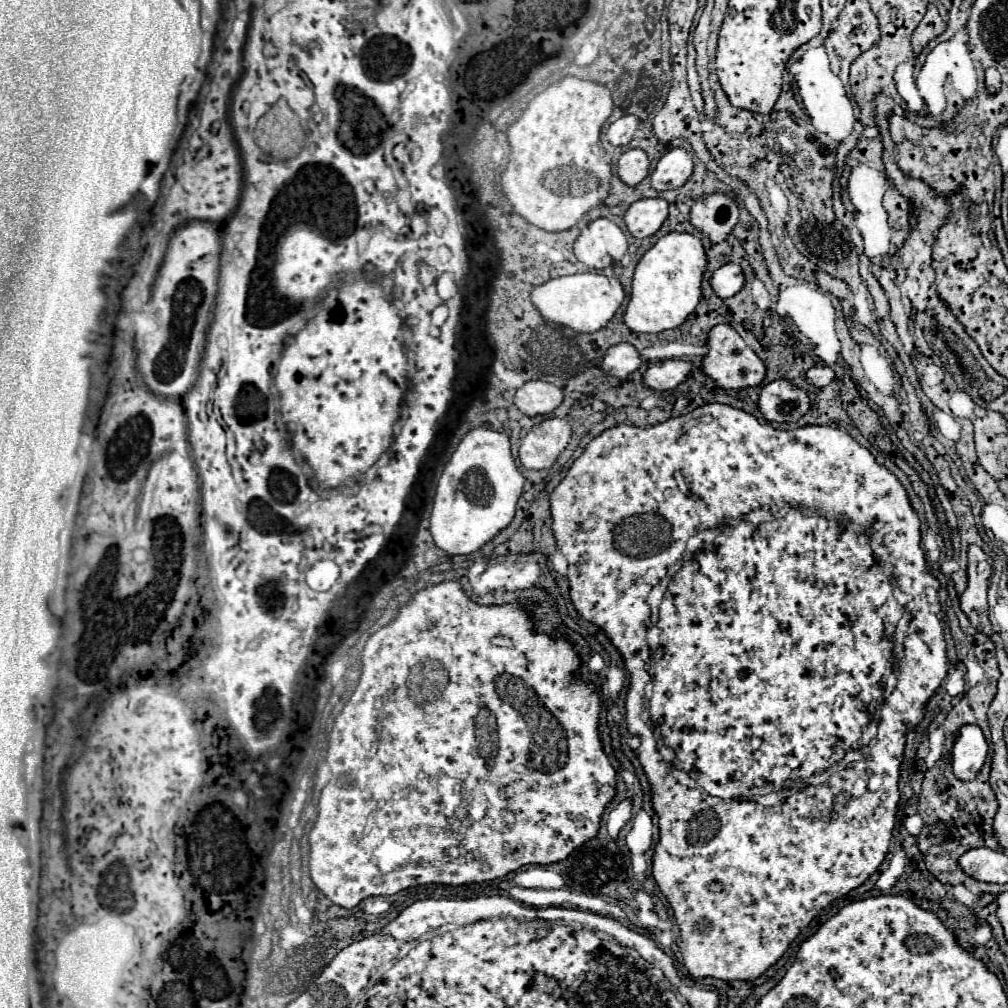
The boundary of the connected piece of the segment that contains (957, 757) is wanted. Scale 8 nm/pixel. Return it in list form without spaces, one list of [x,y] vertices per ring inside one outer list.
[[[963,725],[951,749],[955,777],[963,781],[973,781],[985,765],[987,753],[989,745],[983,737],[983,731],[977,725]]]

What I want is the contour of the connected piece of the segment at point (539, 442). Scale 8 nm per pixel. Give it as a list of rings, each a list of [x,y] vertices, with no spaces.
[[[545,419],[521,441],[519,459],[527,469],[549,469],[571,441],[567,419]]]

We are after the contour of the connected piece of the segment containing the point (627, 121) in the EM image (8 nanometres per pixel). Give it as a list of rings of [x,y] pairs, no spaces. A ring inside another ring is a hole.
[[[625,115],[625,117],[611,123],[611,127],[607,131],[607,139],[615,147],[627,145],[635,137],[637,129],[639,129],[639,119],[635,115]]]

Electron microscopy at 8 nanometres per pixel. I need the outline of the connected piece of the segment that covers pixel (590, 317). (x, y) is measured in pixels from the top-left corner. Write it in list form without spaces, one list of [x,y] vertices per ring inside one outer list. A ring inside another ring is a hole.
[[[597,273],[557,277],[531,291],[531,301],[535,303],[535,307],[541,311],[545,319],[581,333],[595,333],[603,329],[611,321],[623,299],[625,299],[625,289],[621,281],[617,277],[607,277]]]

